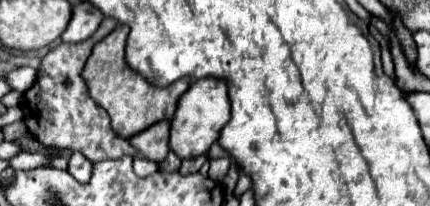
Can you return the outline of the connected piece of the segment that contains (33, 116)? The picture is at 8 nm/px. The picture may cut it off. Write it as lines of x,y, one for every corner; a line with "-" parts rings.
104,18
94,36
78,44
60,44
52,48
42,60
36,72
36,82
30,90
22,94
20,108
24,112
24,122
28,132
44,146
60,148
64,152
80,152
90,162
100,162
108,158
122,158
124,154
136,156
138,152
128,146
126,138
116,138
110,128
108,114
88,96
82,80
82,68
92,52
92,46
100,42
106,34
116,28
114,18

